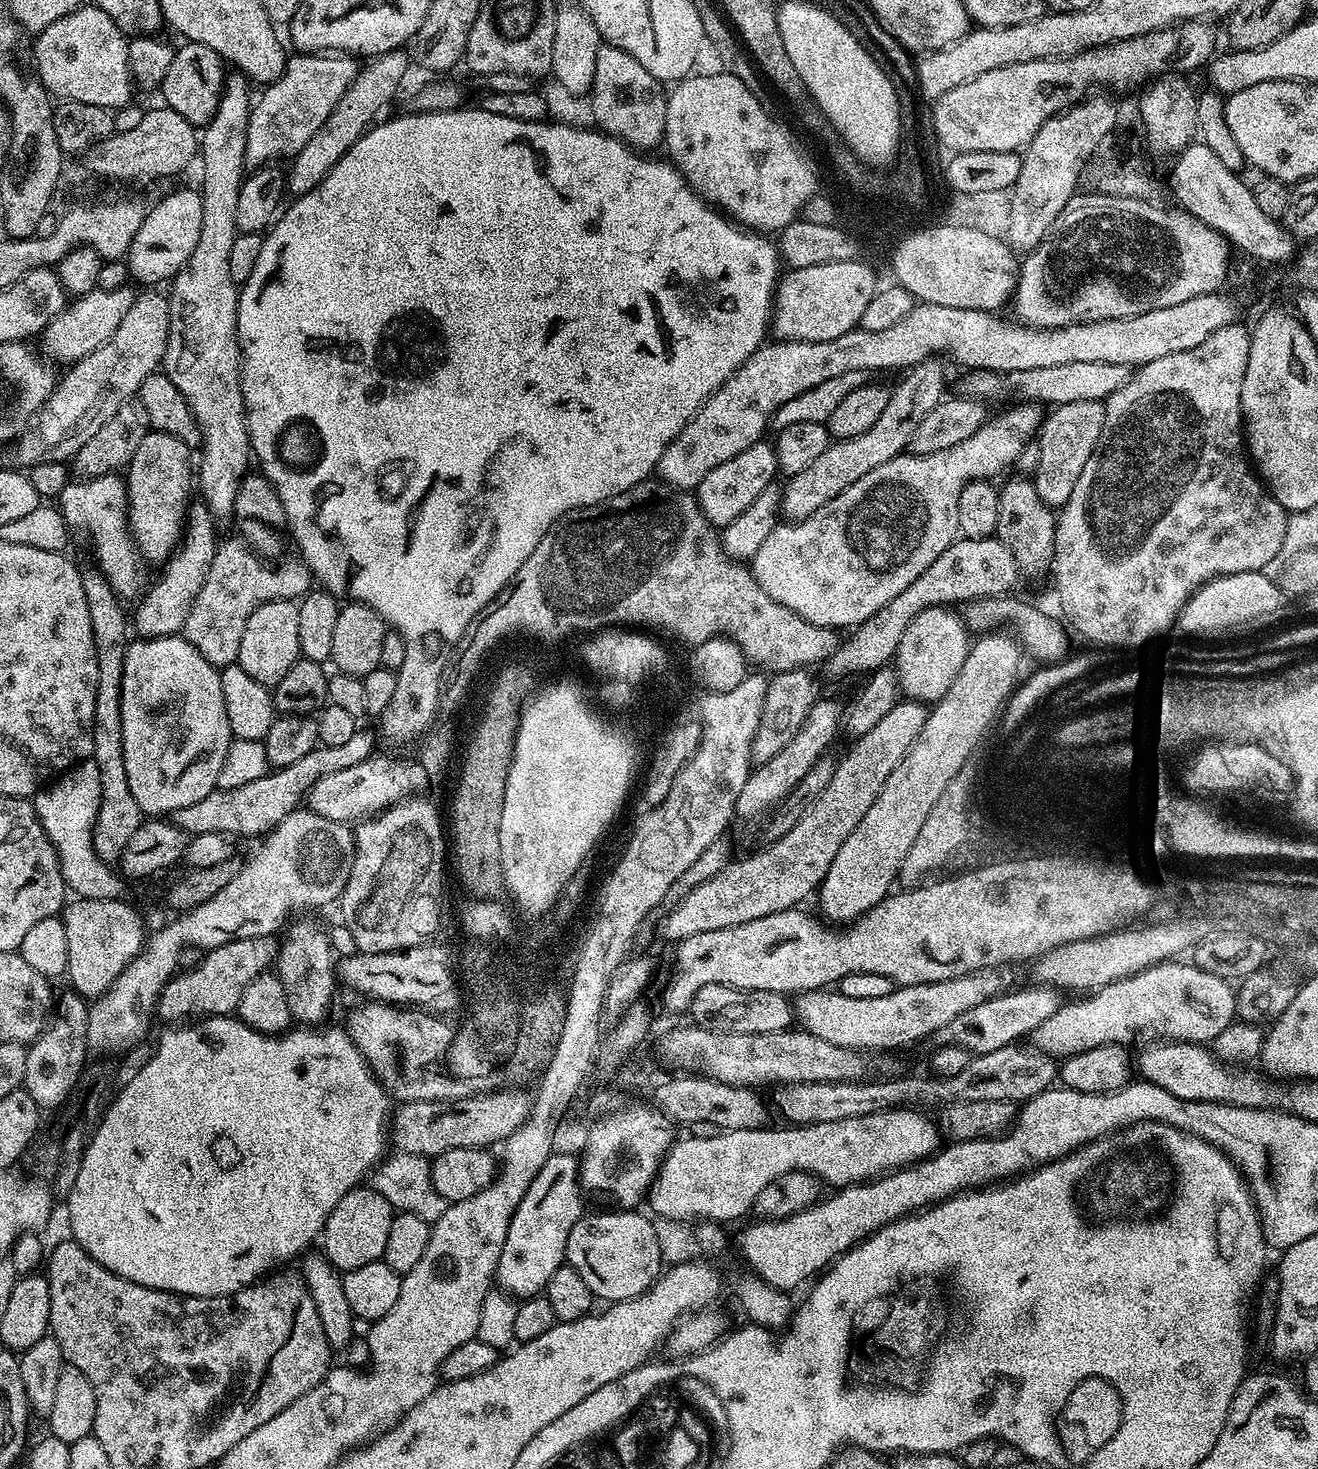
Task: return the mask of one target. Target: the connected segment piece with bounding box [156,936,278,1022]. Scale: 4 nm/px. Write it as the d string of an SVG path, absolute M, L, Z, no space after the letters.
M251 936L231 940L222 946L205 951L204 961L197 968L192 968L189 972L181 971L161 990L160 1000L156 1003L156 1016L159 1019L176 1020L172 1022L184 1022L201 1014L209 1017L235 1013L243 992L266 972L269 965L275 961L277 951L278 944L272 936Z

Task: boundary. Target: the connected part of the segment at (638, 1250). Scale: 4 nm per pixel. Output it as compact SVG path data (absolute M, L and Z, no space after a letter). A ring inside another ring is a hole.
M612 1210L616 1212L600 1212L597 1216L585 1214L579 1222L570 1230L570 1238L566 1242L567 1267L578 1270L582 1282L590 1286L593 1297L597 1301L615 1302L617 1300L629 1300L635 1296L641 1296L647 1288L656 1283L662 1272L662 1261L659 1252L659 1238L657 1225L652 1225L640 1210Z

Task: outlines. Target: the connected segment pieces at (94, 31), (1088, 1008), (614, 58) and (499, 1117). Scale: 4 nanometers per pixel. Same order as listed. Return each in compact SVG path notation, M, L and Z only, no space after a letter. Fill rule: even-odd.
M85 3L70 14L58 18L58 22L50 22L50 26L43 28L35 37L36 75L40 77L49 93L61 101L77 100L99 108L122 109L131 105L134 100L132 98L134 81L128 53L128 41L129 37L112 21L110 14L106 14L101 8L96 7L95 3Z
M1169 962L1155 964L1153 968L1142 970L1125 980L1107 984L1105 988L1097 988L1095 992L1076 998L1073 1004L1063 1003L1053 1017L1046 1018L1038 1030L1030 1037L1031 1047L1053 1058L1063 1058L1082 1054L1086 1050L1094 1050L1107 1044L1131 1045L1131 1040L1141 1036L1144 1042L1183 1042L1186 1044L1207 1045L1216 1037L1221 1029L1211 1016L1215 1014L1215 1004L1225 1004L1228 1010L1236 1007L1236 994L1233 985L1214 974L1206 974L1206 970L1198 970L1191 962Z
M604 44L598 50L598 62L594 70L592 116L597 120L599 131L624 141L630 148L652 150L660 148L666 130L668 96L659 80L651 76L646 66L638 62L621 48Z
M495 1090L487 1095L464 1097L461 1100L444 1101L410 1101L401 1103L390 1116L390 1140L397 1145L399 1151L409 1152L415 1156L435 1158L446 1154L446 1150L462 1150L463 1148L491 1149L491 1144L503 1145L518 1129L525 1127L532 1110L532 1100L520 1092L504 1092Z

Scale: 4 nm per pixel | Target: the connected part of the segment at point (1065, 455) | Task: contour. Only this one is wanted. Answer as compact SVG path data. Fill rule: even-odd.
M1096 400L1059 404L1050 411L1052 412L1049 416L1047 413L1041 421L1036 438L1039 458L1034 483L1042 502L1046 502L1053 510L1059 510L1070 498L1074 482L1078 482L1078 474L1082 474L1082 466L1086 466L1090 454L1096 449L1102 426L1105 424L1105 412L1103 405Z

